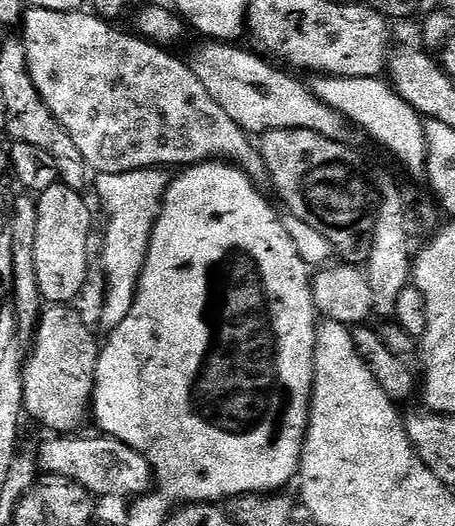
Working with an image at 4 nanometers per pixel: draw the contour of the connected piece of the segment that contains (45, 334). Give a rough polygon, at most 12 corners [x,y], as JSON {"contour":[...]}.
{"contour":[[74,305],[38,319],[24,411],[74,433],[92,411],[100,339]]}

